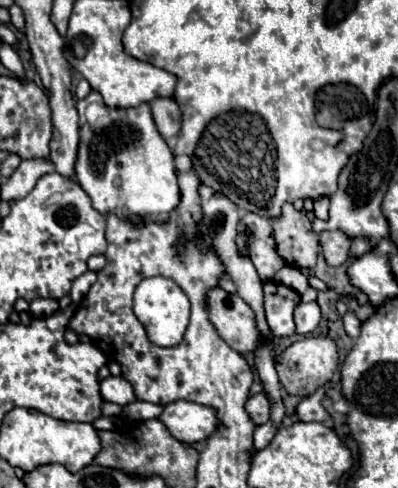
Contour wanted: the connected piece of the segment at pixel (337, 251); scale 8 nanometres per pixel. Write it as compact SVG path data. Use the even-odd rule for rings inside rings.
M324 231L320 233L320 241L322 241L322 253L328 265L336 267L350 261L352 239L348 239L344 231Z

